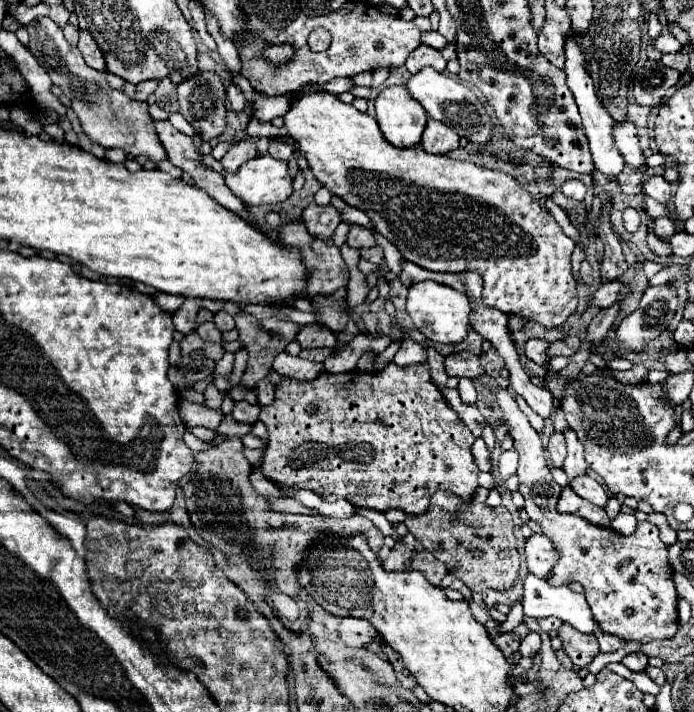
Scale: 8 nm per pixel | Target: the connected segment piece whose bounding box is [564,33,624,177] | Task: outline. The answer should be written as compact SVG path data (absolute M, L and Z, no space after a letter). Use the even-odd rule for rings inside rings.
M566 35L564 39L564 57L566 57L566 81L568 81L568 87L576 99L576 105L580 109L580 117L582 117L582 125L584 125L584 133L588 137L588 143L590 143L590 153L592 153L592 159L594 159L594 165L600 173L604 175L618 175L624 167L624 159L622 155L618 153L616 145L614 145L614 139L612 139L612 131L610 127L614 125L614 119L608 115L608 111L604 109L604 105L600 103L596 91L594 91L594 85L592 85L592 77L590 73L586 71L586 59L582 55L582 49L578 47L574 35Z

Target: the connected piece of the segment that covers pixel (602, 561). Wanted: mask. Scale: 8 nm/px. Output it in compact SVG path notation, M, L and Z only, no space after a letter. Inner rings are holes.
M498 389L496 397L504 411L508 433L514 437L514 449L520 455L516 473L520 477L520 493L526 501L524 509L558 551L558 559L546 579L548 585L580 583L592 615L604 633L638 643L672 639L678 631L678 593L674 571L668 561L668 545L660 539L658 527L648 521L640 521L632 535L620 535L610 527L598 527L578 515L560 513L556 509L560 485L550 475L538 433L532 429L528 417L518 409L508 391ZM628 607L634 609L632 615L624 613Z

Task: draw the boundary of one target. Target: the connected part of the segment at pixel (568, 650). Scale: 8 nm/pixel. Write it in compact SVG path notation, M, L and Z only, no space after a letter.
M564 623L558 631L558 637L562 639L564 653L572 659L576 667L586 667L596 655L598 655L598 641L594 635L582 635L576 631L570 623Z

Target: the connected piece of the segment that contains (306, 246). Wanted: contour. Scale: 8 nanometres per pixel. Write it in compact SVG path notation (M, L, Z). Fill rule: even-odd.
M302 221L298 223L290 223L290 225L284 225L284 229L280 231L280 241L292 249L298 249L300 251L300 257L302 257L302 263L308 271L308 277L306 277L306 291L308 295L328 295L328 293L334 293L338 289L344 289L348 285L348 267L340 255L340 249L328 241L320 241L320 239L312 239L306 231L306 227L302 225Z

